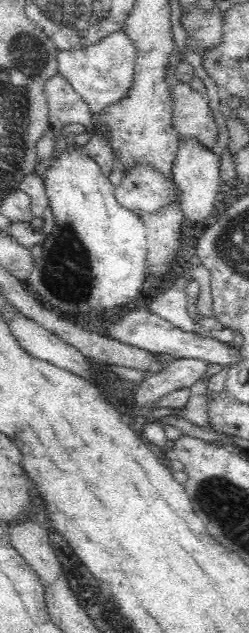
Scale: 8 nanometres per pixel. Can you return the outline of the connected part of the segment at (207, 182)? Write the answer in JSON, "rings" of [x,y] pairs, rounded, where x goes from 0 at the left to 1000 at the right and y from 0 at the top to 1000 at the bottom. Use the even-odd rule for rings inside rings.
{"rings":[[[723,220],[711,226],[707,254],[691,275],[691,286],[719,297],[727,330],[747,349],[791,359],[855,343],[867,332],[876,308],[888,295],[880,276],[880,251],[831,232],[811,231],[783,220]]]}

